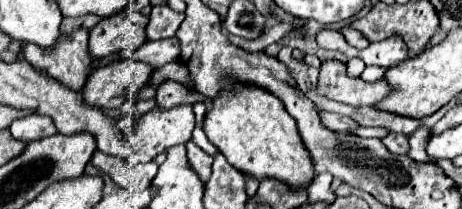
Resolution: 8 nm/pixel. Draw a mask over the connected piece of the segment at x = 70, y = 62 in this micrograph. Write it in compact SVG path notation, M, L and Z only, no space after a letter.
M78 28L66 38L60 38L52 52L44 52L44 48L36 48L34 44L22 44L22 56L34 68L46 70L64 86L80 90L90 74L92 62L88 56L88 30Z

